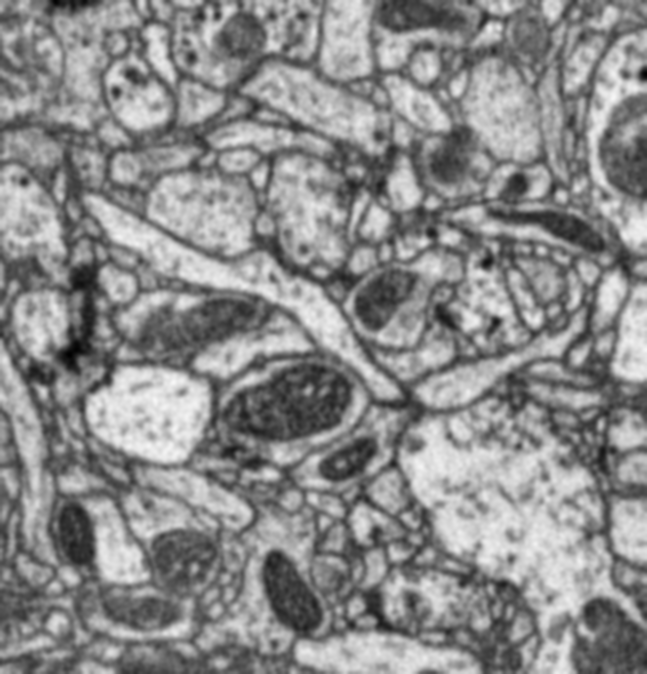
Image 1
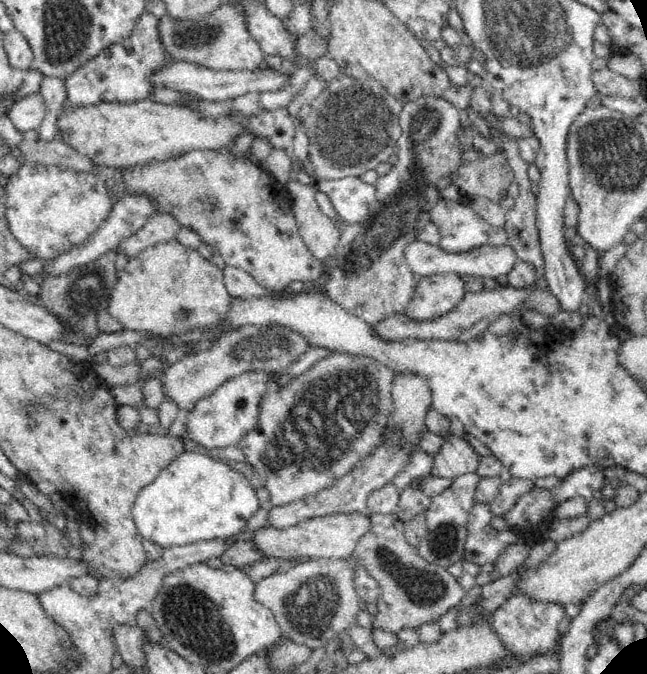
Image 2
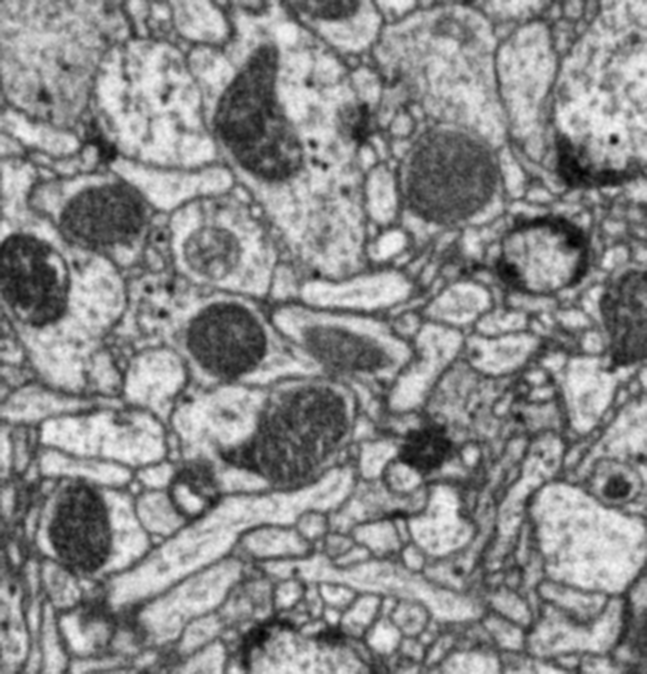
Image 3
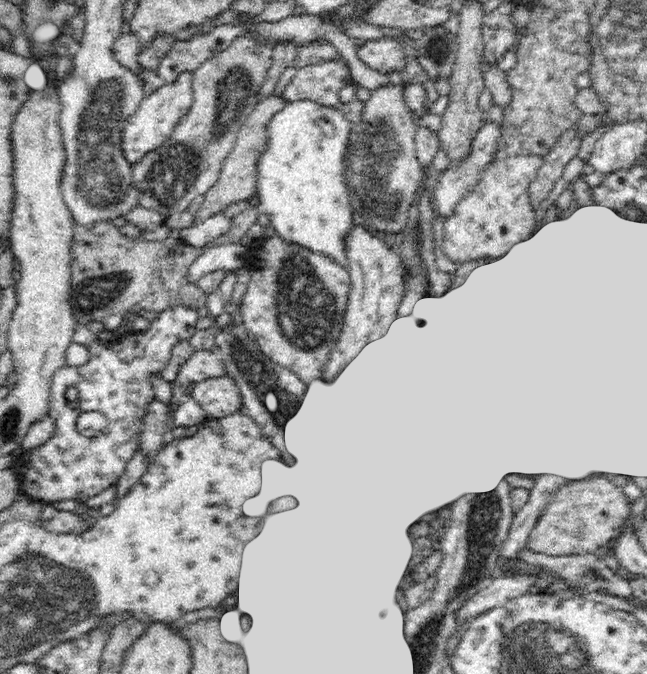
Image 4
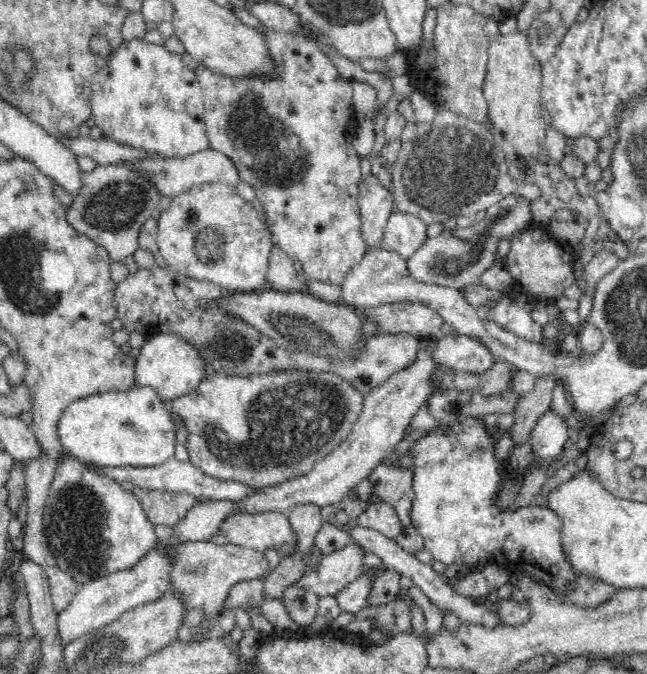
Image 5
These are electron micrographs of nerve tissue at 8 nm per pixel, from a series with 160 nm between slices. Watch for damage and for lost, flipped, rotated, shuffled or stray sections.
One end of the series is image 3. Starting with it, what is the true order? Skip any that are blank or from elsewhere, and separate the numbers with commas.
3, 5, 2, 1, 4

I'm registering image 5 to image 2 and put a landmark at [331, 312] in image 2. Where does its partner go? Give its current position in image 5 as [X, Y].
[342, 318]

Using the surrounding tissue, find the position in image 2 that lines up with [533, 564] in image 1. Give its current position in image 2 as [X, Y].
[615, 439]

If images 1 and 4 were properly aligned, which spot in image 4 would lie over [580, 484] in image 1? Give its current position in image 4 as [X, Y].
[206, 582]

